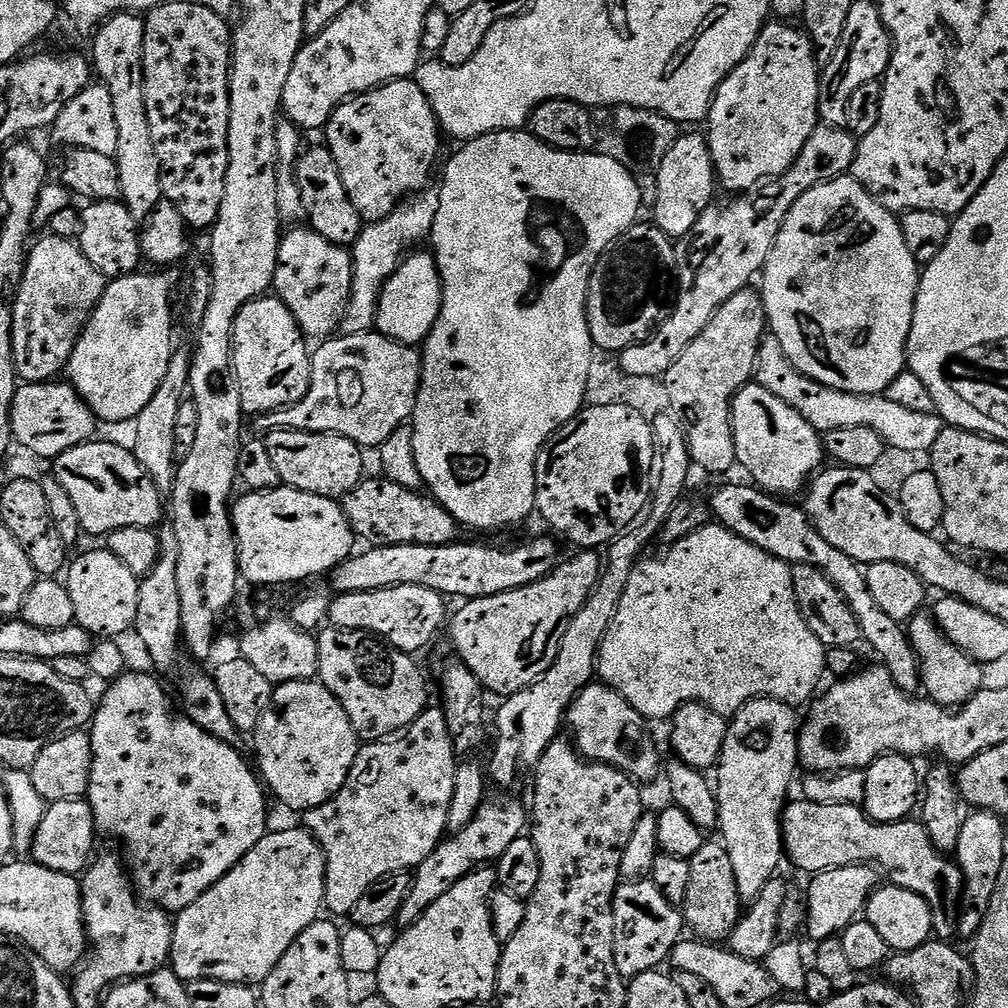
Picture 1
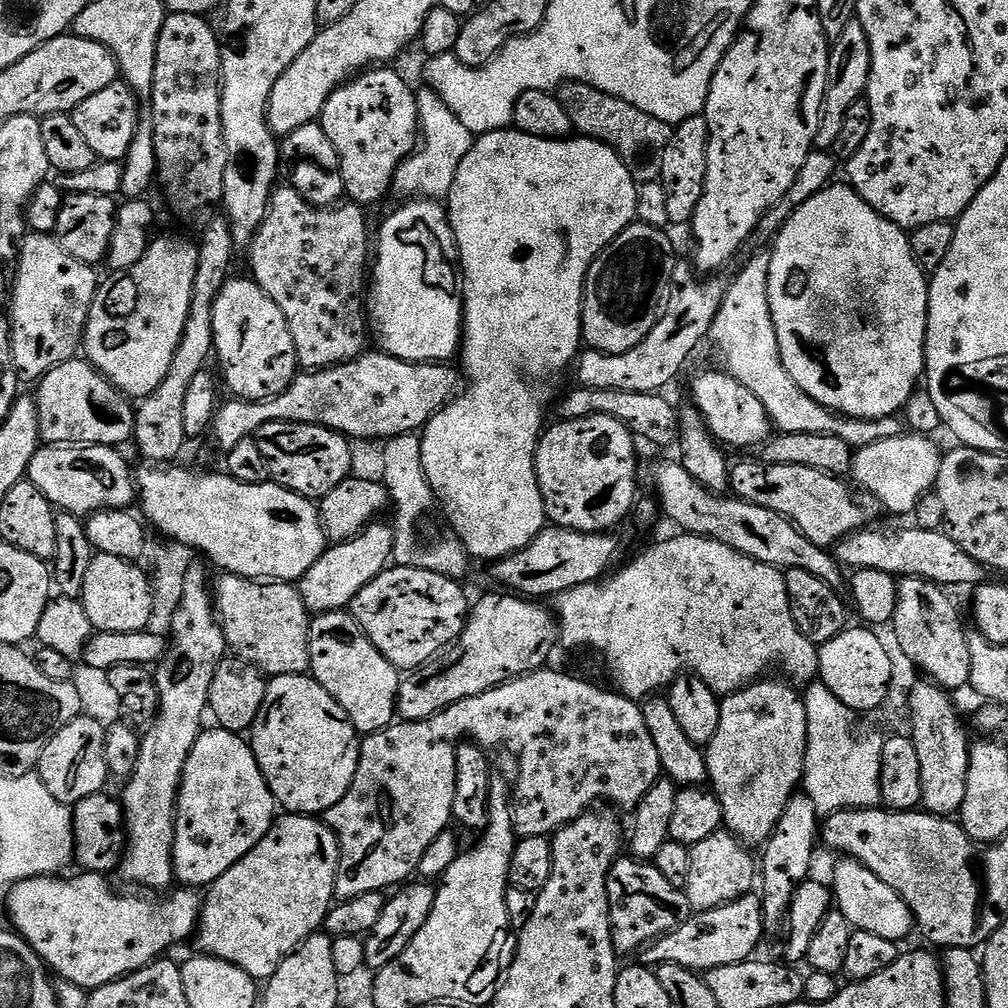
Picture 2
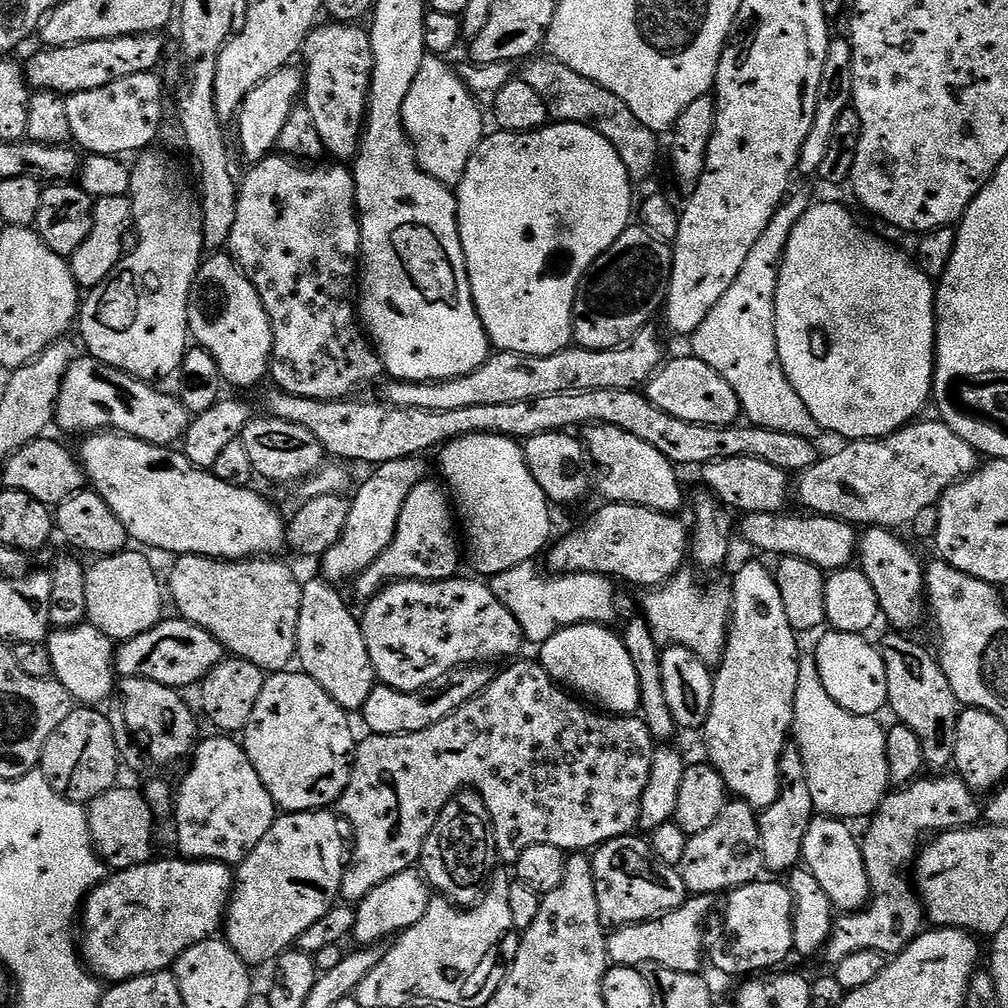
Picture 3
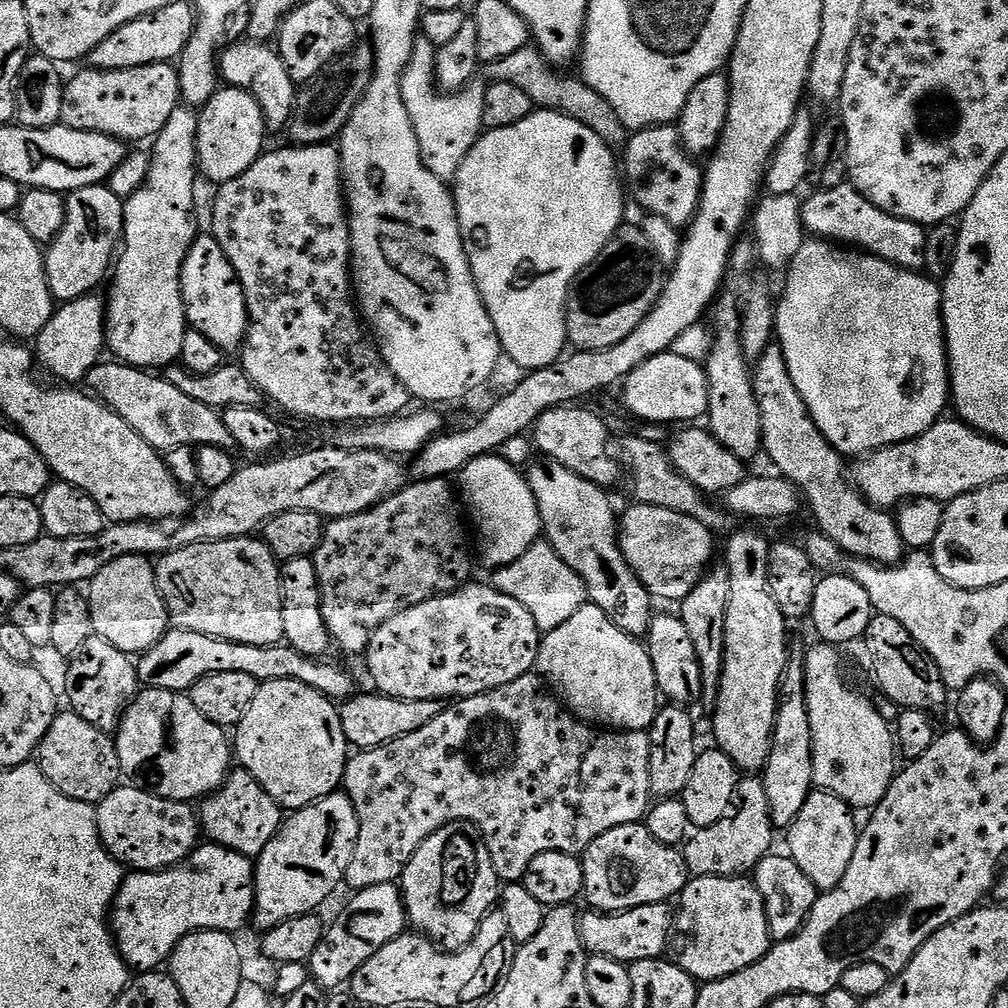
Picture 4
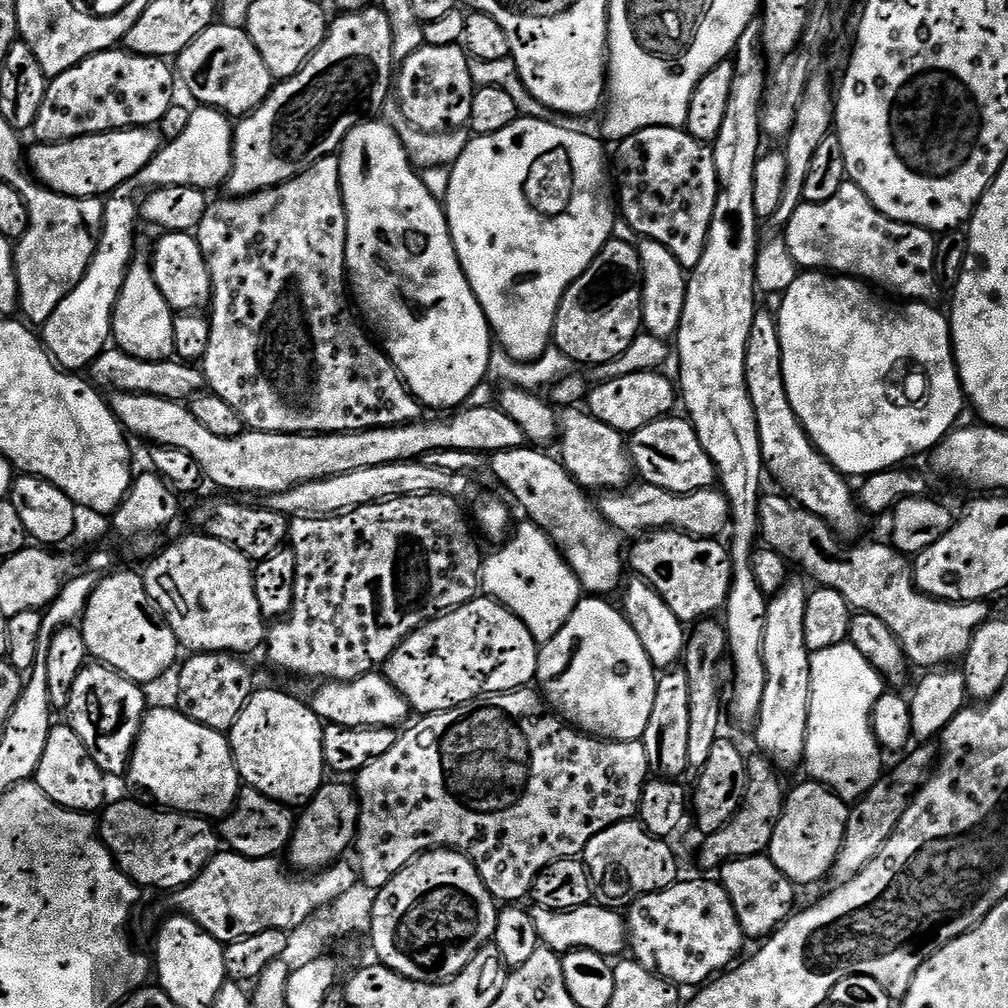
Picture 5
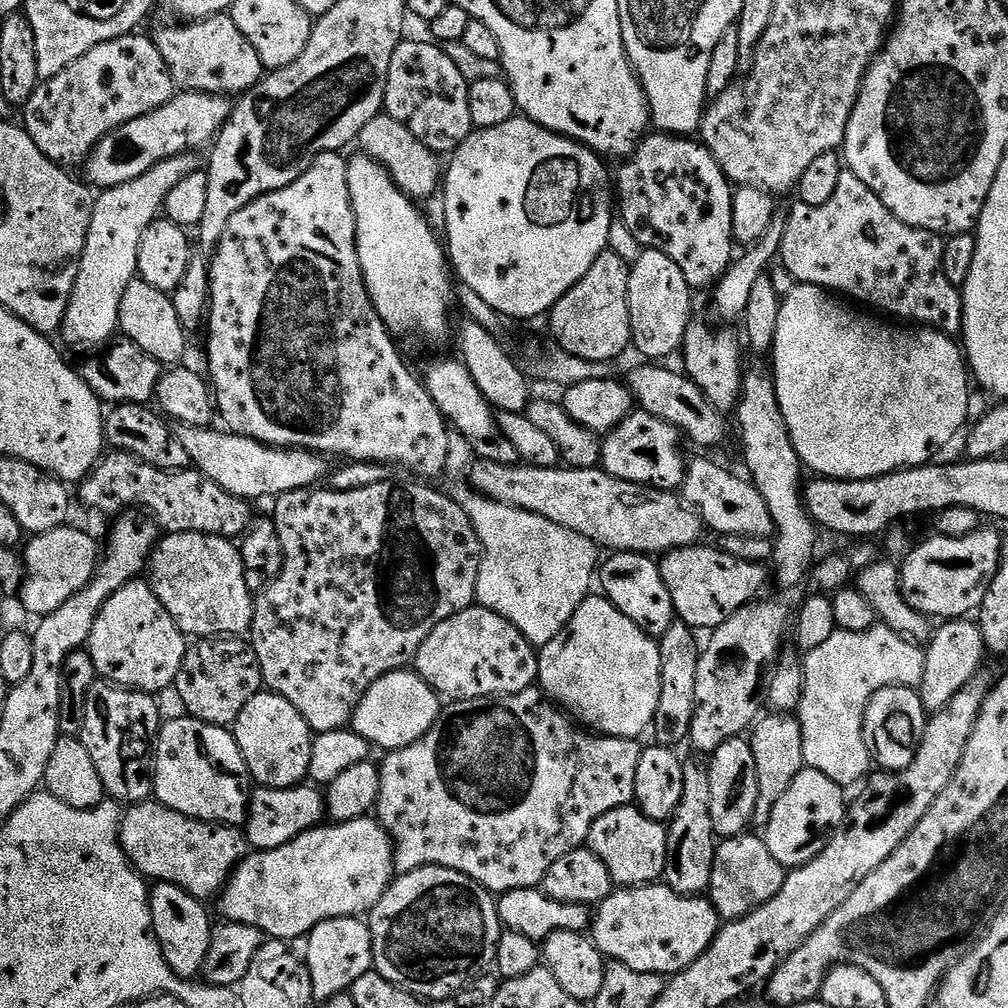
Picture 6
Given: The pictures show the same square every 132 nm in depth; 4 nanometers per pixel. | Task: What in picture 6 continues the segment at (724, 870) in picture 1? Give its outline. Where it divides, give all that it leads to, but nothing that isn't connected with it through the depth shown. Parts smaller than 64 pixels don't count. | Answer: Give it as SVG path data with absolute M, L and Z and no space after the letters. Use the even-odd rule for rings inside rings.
M792 714L766 716L750 732L754 750L754 767L758 769L758 806L754 806L752 823L760 830L767 828L770 814L774 814L774 806L778 806L782 794L790 790L794 778L798 778L800 771L806 766L802 754L802 726L799 719Z

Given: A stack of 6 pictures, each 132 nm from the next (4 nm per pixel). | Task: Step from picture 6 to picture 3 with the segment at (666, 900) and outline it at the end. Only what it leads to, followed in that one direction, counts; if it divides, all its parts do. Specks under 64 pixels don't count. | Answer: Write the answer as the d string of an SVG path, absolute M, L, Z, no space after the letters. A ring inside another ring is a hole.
M761 878L755 884L747 884L741 888L727 893L728 909L724 912L724 941L720 948L711 949L710 964L717 968L724 976L740 976L748 978L753 974L764 974L769 970L776 970L787 956L793 955L794 926L792 925L792 891L788 889L787 883L775 884L772 878Z

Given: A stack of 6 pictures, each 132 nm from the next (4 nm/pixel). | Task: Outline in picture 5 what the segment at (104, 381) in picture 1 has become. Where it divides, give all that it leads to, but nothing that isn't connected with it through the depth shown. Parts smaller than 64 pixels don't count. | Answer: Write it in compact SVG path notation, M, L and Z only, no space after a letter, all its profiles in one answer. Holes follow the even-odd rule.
M133 263L128 269L116 309L112 315L115 347L143 360L166 360L174 353L174 313L147 263Z

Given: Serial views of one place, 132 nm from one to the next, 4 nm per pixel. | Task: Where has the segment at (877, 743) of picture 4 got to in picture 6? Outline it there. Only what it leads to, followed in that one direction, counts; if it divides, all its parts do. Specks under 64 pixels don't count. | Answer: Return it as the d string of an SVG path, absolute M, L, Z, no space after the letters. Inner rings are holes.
M878 622L873 628L867 628L864 632L838 630L834 634L830 634L830 638L826 638L826 642L822 642L822 646L818 646L818 650L810 650L803 657L802 663L804 666L804 693L802 694L802 702L798 709L798 719L802 726L802 754L804 755L804 763L807 767L818 770L818 774L826 774L826 778L830 778L830 782L841 786L849 786L848 784L856 783L856 785L859 785L874 768L872 755L864 741L864 715L866 714L866 706L870 702L870 698L874 698L874 694L878 694L878 690L882 690L886 686L894 686L895 684L920 685L922 682L922 670L924 669L924 648L919 643L907 640L905 636L900 636L894 630L890 630L883 622Z

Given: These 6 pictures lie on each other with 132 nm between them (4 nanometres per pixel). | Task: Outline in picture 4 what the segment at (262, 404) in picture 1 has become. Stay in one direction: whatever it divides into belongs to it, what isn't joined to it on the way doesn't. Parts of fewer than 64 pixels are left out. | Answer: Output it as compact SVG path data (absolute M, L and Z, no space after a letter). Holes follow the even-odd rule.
M210 234L197 235L188 251L180 275L180 289L184 299L184 318L191 331L206 334L206 338L225 354L239 353L248 332L246 298L242 286L236 281L236 271Z

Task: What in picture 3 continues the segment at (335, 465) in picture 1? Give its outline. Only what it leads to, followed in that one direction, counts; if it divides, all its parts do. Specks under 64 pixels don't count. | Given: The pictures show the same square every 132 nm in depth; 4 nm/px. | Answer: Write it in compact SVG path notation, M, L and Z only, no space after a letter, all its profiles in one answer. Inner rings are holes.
M254 418L244 427L243 442L250 453L250 462L254 462L254 470L262 481L273 480L276 484L288 484L291 480L303 482L322 467L326 453L322 442L306 430L306 426L294 426L294 422L273 420L271 418Z

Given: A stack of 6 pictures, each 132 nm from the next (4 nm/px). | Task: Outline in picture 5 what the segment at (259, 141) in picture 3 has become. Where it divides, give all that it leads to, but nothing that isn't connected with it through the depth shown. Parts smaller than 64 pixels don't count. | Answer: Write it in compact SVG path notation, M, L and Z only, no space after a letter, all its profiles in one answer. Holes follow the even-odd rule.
M203 106L193 107L193 112L189 114L188 121L184 124L184 129L161 147L160 153L138 173L134 181L135 187L151 190L154 188L165 188L166 186L194 186L211 190L219 186L227 185L228 176L232 173L232 135L234 124L225 113L219 108L205 108Z

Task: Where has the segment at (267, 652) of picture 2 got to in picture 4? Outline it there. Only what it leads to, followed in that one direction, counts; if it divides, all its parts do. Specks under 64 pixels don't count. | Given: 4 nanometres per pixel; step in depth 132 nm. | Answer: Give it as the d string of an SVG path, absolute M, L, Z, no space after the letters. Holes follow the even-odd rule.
M239 536L233 540L209 540L203 544L179 548L159 557L155 570L156 585L175 627L246 646L274 646L284 640L284 599L280 593L282 568L263 539Z

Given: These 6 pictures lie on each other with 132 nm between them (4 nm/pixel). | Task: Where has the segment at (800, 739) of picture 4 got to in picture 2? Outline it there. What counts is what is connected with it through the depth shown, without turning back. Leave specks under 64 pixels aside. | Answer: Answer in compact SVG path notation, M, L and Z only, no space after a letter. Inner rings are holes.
M802 790L786 802L786 810L782 810L782 818L778 818L778 826L774 826L774 834L762 845L764 857L758 860L758 884L762 891L764 905L764 930L772 934L785 927L788 908L792 905L794 894L803 880L809 879L812 872L812 855L818 848L818 837L822 832L822 818L814 810L814 802Z

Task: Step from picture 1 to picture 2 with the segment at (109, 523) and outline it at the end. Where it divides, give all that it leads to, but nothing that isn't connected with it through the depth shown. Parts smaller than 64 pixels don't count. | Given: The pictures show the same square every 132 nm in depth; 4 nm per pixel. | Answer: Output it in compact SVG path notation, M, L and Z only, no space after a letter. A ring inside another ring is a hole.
M107 444L41 446L30 462L26 479L38 486L60 512L87 518L108 508L128 510L137 503L138 489L133 469L128 469L120 452Z

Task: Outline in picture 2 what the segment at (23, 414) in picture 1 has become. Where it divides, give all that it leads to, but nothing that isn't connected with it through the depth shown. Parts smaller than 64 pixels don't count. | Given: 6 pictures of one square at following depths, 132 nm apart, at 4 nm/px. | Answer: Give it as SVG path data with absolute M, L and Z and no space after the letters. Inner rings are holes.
M73 358L54 366L38 381L40 389L34 392L38 406L38 426L40 438L48 446L87 446L89 444L107 444L124 446L133 439L136 430L136 408L133 401L110 383L102 373L84 358Z

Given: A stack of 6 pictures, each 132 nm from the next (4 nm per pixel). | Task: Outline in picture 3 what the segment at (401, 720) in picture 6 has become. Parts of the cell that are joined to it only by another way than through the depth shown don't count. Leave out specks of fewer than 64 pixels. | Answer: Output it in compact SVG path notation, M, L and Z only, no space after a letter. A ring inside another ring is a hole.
M183 618L176 620L161 619L146 634L138 634L134 638L123 641L115 649L114 663L116 675L120 678L146 678L150 682L158 682L167 688L185 690L199 685L214 666L226 659L226 653L214 637L202 626Z

